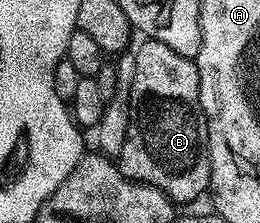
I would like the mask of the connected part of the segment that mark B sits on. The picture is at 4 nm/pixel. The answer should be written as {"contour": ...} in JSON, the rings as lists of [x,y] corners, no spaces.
{"contour":[[[149,38],[141,41],[143,44],[139,48],[133,49],[136,58],[136,78],[132,78],[132,90],[128,93],[128,119],[126,129],[128,138],[124,138],[122,152],[116,157],[119,170],[130,180],[136,180],[140,184],[147,184],[153,188],[159,188],[166,193],[169,200],[173,200],[175,205],[190,204],[197,196],[206,196],[210,186],[210,151],[208,150],[208,134],[206,133],[206,113],[202,110],[200,102],[200,74],[197,63],[189,56],[176,54],[176,50],[171,50],[169,46],[164,46],[164,42],[156,42]]]}

